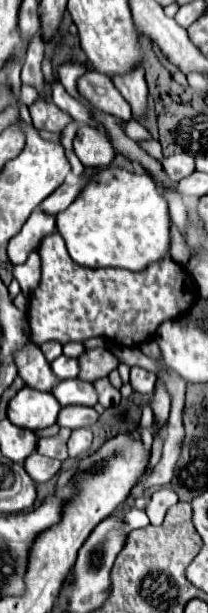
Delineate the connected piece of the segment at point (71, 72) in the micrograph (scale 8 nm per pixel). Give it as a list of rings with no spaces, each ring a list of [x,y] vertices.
[[[67,62],[67,64],[63,64],[61,68],[59,68],[59,82],[65,86],[65,90],[73,96],[73,98],[77,98],[77,100],[81,100],[83,104],[87,104],[79,94],[77,94],[77,90],[75,90],[75,84],[77,84],[77,80],[79,80],[79,76],[85,72],[85,64],[75,64],[75,62]]]

